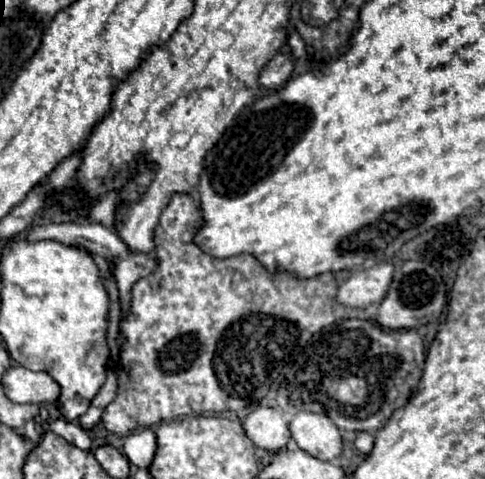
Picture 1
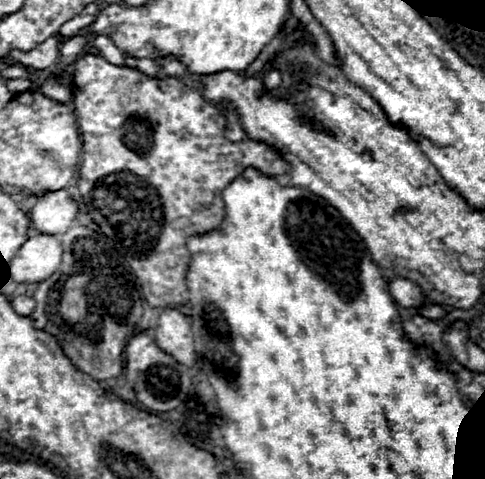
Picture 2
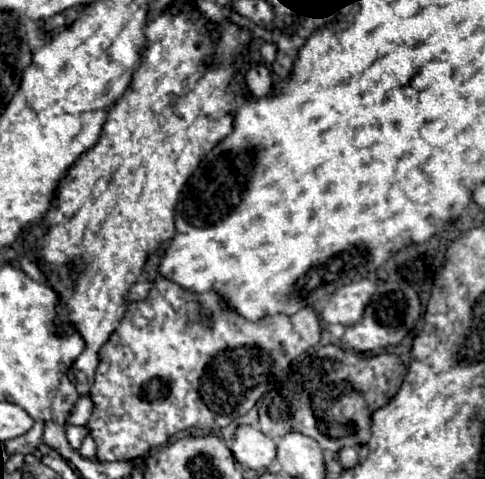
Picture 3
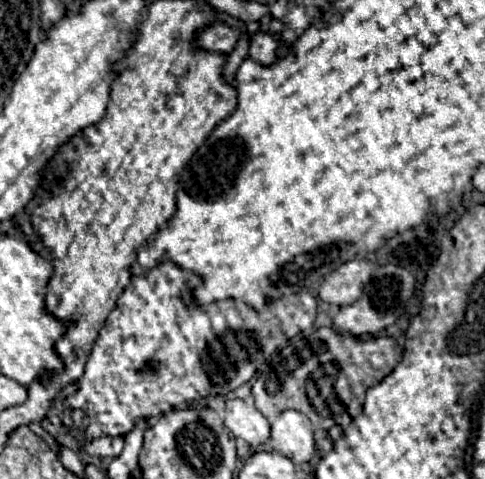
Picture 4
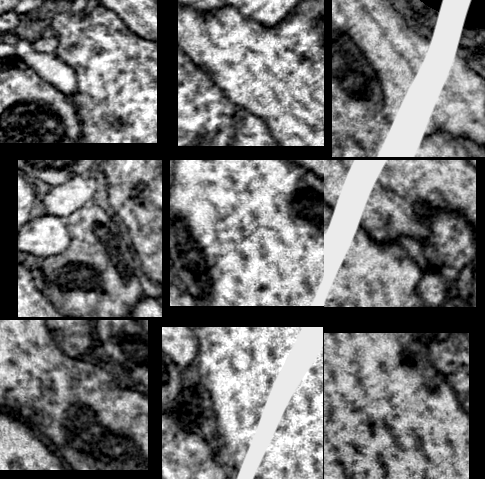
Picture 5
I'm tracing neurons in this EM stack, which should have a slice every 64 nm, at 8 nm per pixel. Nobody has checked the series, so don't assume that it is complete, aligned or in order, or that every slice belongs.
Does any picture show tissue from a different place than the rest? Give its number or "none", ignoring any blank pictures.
none

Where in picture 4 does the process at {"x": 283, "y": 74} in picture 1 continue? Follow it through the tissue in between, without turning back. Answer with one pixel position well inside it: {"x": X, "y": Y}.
{"x": 262, "y": 48}

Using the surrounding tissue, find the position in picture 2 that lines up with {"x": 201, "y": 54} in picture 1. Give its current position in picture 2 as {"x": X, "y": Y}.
{"x": 431, "y": 215}

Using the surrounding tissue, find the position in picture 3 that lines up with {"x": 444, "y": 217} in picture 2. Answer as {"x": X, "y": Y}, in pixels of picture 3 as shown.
{"x": 172, "y": 70}

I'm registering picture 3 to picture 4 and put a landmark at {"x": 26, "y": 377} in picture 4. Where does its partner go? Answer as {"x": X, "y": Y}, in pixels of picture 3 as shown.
{"x": 29, "y": 405}

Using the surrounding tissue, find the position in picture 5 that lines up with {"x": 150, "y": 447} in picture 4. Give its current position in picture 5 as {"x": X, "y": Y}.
{"x": 38, "y": 82}

